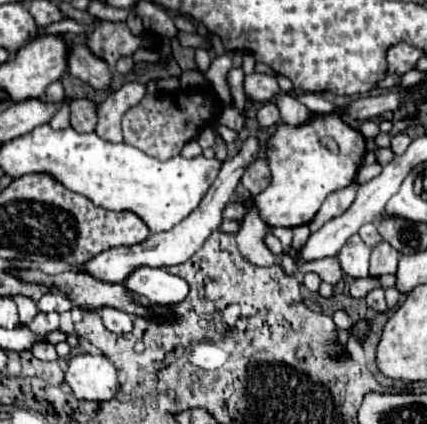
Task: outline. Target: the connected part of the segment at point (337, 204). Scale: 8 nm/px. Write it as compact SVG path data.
M352 182L350 186L346 186L346 188L338 190L338 192L332 192L332 194L324 200L324 204L320 206L320 210L318 210L318 214L314 216L314 220L308 224L308 226L310 226L310 232L318 232L328 220L344 214L344 212L350 208L350 204L354 202L358 188L360 188L360 184L358 184L358 182Z

